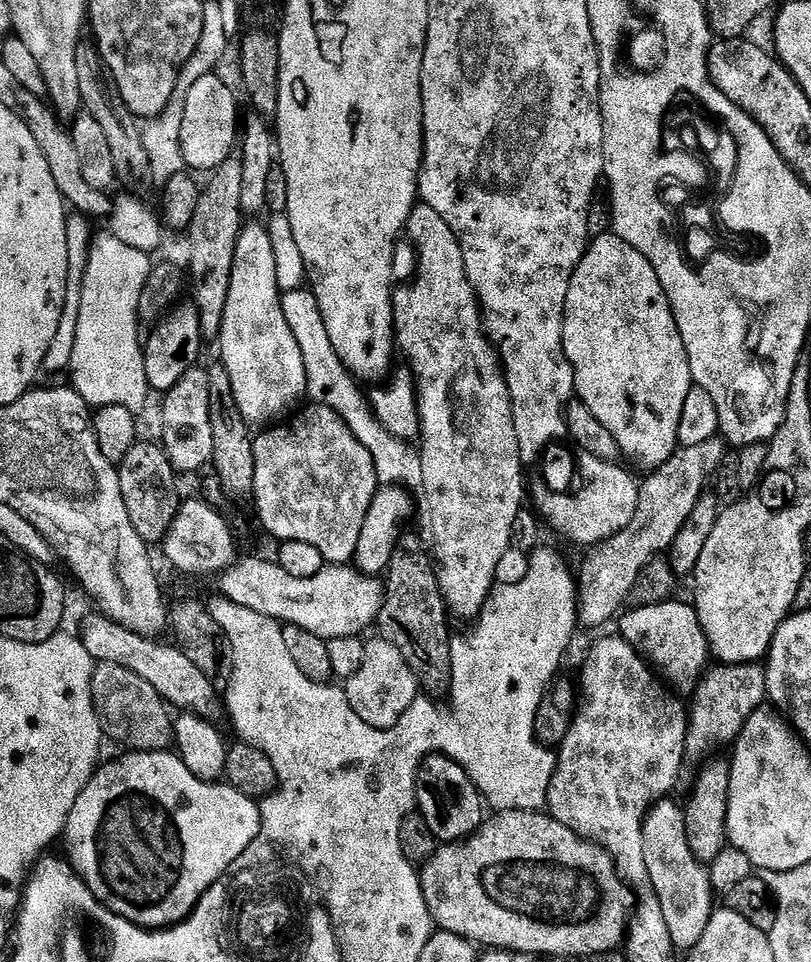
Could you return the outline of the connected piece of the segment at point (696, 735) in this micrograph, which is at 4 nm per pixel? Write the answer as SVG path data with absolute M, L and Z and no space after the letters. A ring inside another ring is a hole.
M759 663L713 667L690 704L691 743L696 745L712 744L715 740L735 741L746 722L765 703L767 695L768 673L762 670ZM756 680L760 680L760 688L752 688Z

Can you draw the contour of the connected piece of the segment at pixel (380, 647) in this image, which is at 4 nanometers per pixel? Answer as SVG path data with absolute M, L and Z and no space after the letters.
M383 638L375 639L372 641L369 639L364 645L362 670L358 670L358 674L347 677L348 701L352 703L358 718L362 718L362 722L366 722L375 728L393 728L404 717L406 710L410 710L410 706L421 695L422 685L416 671L406 662L406 658L402 654L402 650L398 650L398 646L394 646L390 641Z

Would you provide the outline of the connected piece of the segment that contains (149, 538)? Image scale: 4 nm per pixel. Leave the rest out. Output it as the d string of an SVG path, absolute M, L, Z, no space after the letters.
M137 442L119 461L118 471L122 498L126 502L126 510L130 510L130 522L134 522L134 530L138 530L145 544L159 545L170 530L182 503L180 488L176 485L178 473L172 467L167 452L159 443Z

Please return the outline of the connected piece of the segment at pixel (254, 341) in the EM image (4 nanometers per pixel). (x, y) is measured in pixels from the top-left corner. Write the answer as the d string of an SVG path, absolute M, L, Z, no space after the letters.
M248 222L241 227L234 258L234 270L230 274L230 298L226 300L226 318L218 347L224 355L222 363L230 374L230 382L234 386L234 396L238 402L238 410L242 410L242 418L249 426L268 426L273 422L283 421L293 411L291 408L300 399L305 399L308 390L306 362L302 346L298 346L298 338L294 338L294 330L290 330L290 322L286 322L286 314L282 310L278 265L274 262L274 242L263 223Z

